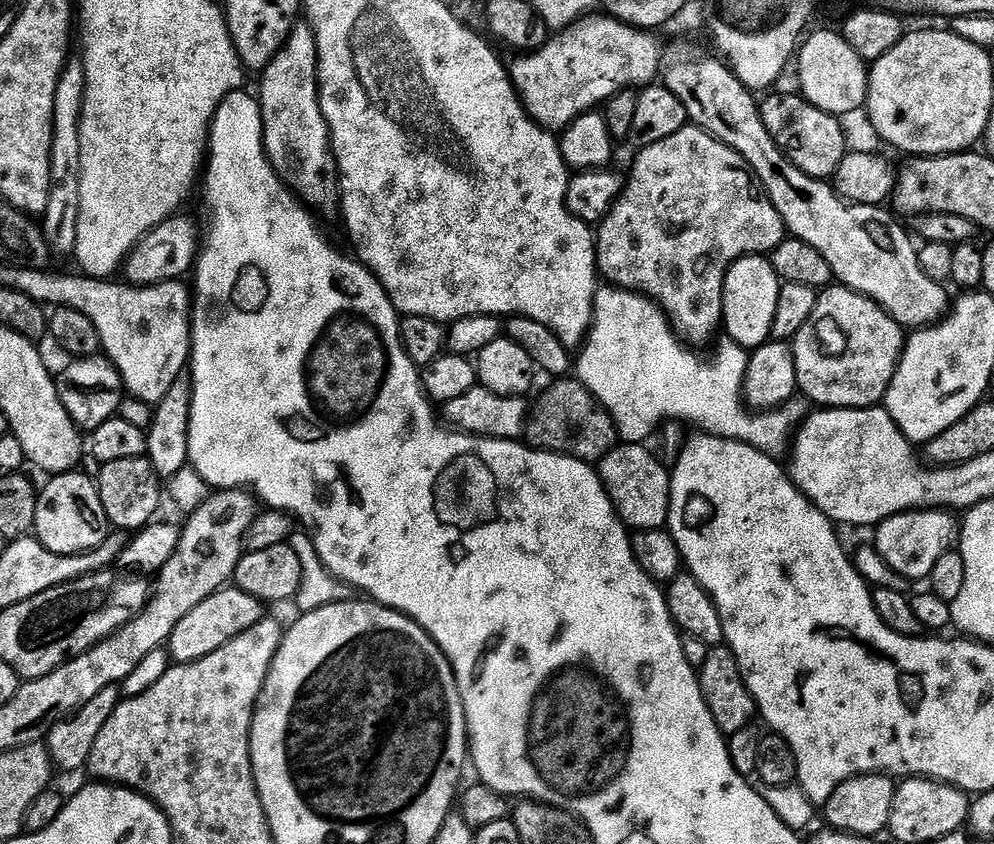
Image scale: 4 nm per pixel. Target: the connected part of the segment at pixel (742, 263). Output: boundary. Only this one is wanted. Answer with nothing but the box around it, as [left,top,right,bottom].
[720,254,782,350]

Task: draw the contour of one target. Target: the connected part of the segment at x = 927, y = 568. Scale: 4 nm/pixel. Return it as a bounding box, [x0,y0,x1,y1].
[874,510,953,581]

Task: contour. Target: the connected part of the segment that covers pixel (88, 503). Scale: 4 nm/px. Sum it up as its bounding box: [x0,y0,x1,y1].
[34,470,108,556]

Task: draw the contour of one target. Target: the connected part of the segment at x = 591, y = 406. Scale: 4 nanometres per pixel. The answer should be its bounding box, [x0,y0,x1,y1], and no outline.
[522,378,618,461]

